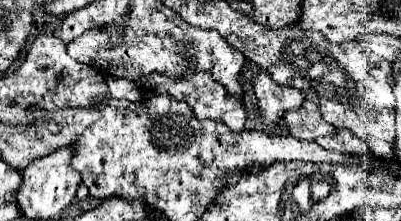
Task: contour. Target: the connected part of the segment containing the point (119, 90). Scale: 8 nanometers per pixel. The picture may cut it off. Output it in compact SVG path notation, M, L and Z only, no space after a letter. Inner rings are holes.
M108 77L108 93L110 95L106 99L126 99L126 101L138 101L140 99L140 91L138 91L136 83L116 79L116 77Z

